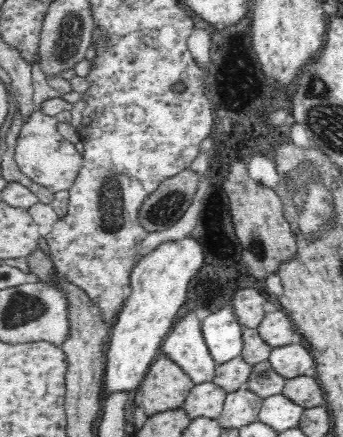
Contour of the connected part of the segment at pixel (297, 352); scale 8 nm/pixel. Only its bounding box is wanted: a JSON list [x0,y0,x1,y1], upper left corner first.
[268,341,315,379]

